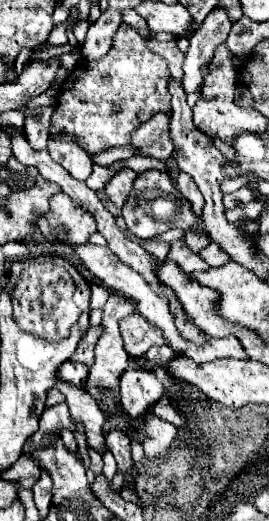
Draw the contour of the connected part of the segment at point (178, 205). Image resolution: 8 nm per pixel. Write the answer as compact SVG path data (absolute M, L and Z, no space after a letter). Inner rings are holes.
M146 170L136 176L132 192L130 192L126 204L122 206L122 216L124 216L130 232L138 238L154 238L166 230L172 230L172 228L180 228L184 232L192 230L192 232L206 234L202 216L192 214L190 202L176 190L170 176L160 170Z

